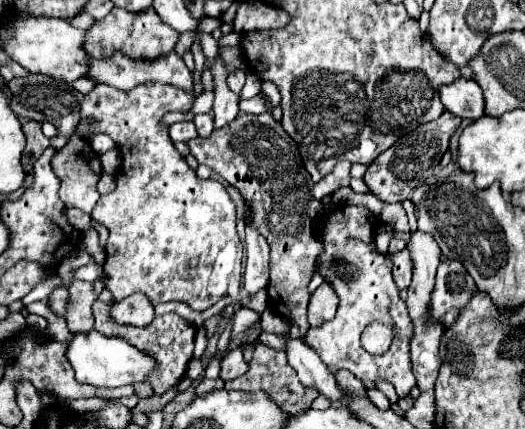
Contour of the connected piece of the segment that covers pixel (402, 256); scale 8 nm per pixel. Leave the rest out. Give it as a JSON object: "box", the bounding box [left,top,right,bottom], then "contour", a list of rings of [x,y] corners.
{"box":[392,249,412,289],"contour":[[[408,249],[392,255],[394,261],[394,281],[398,289],[406,289],[412,281],[412,259],[408,257]]]}

